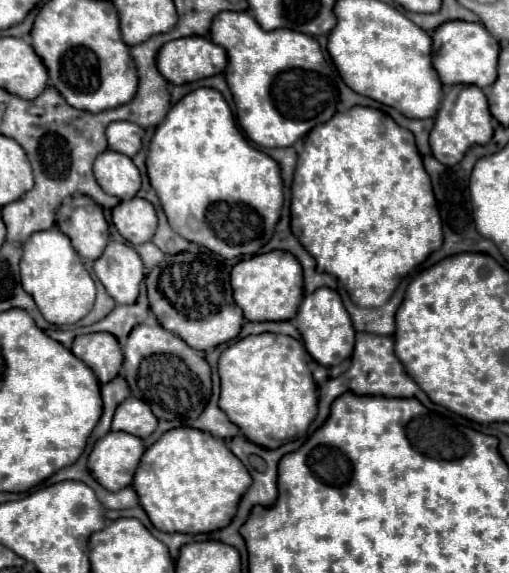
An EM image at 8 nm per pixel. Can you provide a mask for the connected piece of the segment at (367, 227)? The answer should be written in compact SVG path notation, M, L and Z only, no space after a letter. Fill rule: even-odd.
M372 107L336 113L328 123L320 123L306 135L294 171L290 215L292 233L316 259L316 269L338 277L350 299L360 307L382 307L398 283L442 247L442 221L414 135L396 125L390 115Z

